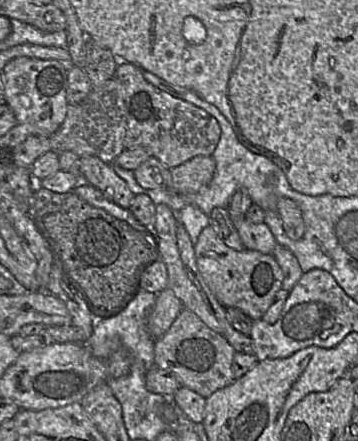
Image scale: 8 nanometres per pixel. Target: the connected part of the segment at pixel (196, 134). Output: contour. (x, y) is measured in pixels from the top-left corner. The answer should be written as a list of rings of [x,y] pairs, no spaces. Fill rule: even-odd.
[[[123,63],[117,66],[114,75],[124,89],[127,109],[125,149],[144,147],[169,169],[197,156],[211,156],[221,136],[217,119],[202,108],[155,87],[145,79],[142,71],[135,64]]]

